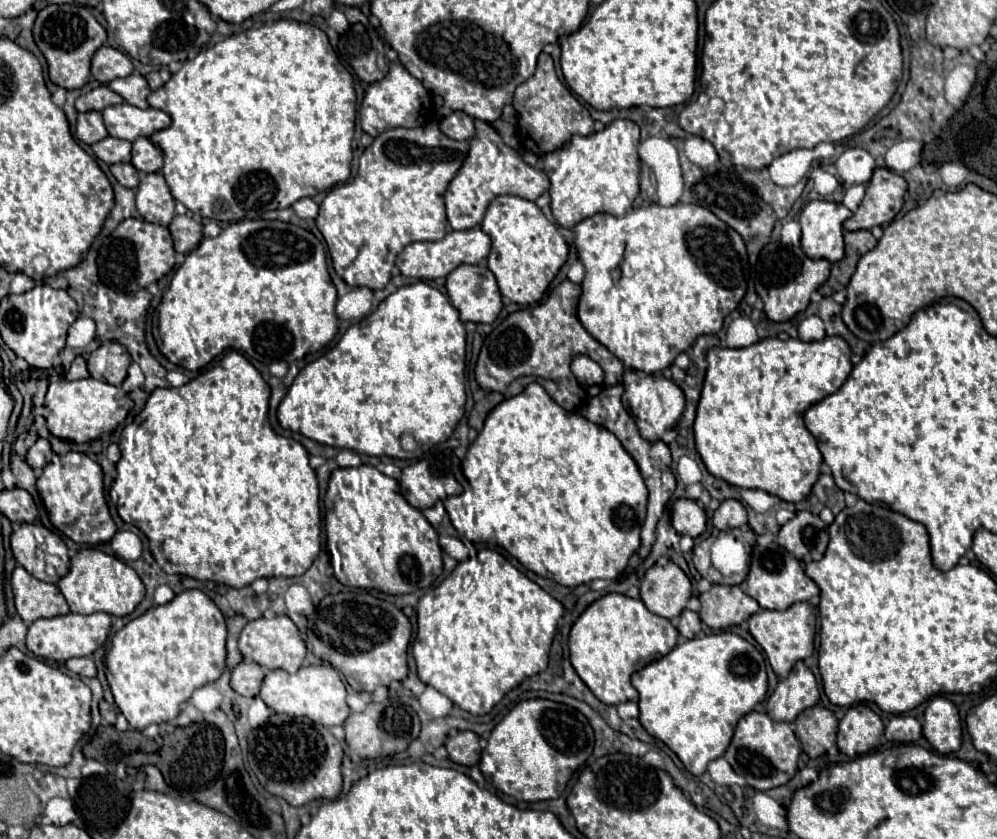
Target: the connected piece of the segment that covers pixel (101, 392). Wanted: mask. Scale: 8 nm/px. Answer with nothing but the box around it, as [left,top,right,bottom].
[45,377,133,443]

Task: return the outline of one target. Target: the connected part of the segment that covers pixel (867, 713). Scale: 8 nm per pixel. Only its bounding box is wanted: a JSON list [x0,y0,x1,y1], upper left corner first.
[837,705,883,757]

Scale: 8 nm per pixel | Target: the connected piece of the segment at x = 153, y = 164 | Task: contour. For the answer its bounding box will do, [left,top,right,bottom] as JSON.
[133,137,163,173]

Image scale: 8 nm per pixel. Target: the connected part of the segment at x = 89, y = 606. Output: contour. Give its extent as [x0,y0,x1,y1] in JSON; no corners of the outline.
[57,549,145,617]

